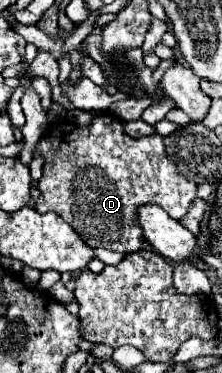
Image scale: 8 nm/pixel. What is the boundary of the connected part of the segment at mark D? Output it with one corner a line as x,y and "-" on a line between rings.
107,111
103,117
95,117
91,125
79,127
79,139
73,139
75,131
75,127
67,127
67,131
63,131
63,137
47,133
47,137
39,139
35,147
35,153
41,153
45,157
43,177
37,185
41,195
37,199
35,209
39,213
55,211
87,241
87,245
121,253
135,253
143,245
143,233
139,231
137,223
137,209
141,205
155,203
163,207
173,219
179,219
187,213
191,201
197,197
197,185
187,181
187,177
183,177
175,169
175,163
169,161
163,137
151,135
133,139
121,131
121,121
111,111

